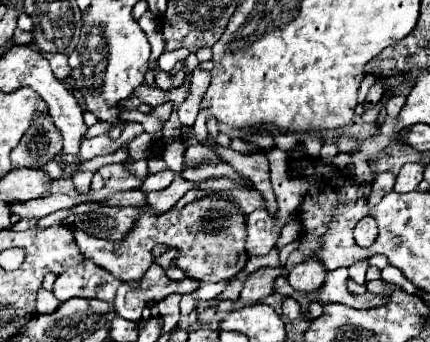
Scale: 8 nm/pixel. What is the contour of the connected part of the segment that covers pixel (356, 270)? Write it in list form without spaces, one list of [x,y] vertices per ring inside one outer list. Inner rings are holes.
[[[360,260],[360,262],[354,262],[348,270],[350,270],[350,278],[356,282],[356,284],[364,284],[366,282],[366,268],[368,268],[368,262],[366,260]]]

